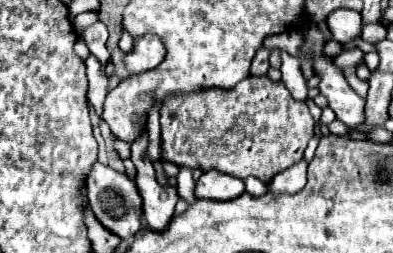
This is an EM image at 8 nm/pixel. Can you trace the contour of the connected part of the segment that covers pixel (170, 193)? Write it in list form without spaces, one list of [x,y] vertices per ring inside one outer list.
[[[143,134],[137,142],[131,144],[131,160],[137,168],[137,188],[143,196],[143,216],[151,230],[163,230],[171,216],[173,208],[179,200],[177,186],[159,186],[155,180],[153,164],[147,156],[147,134]]]

